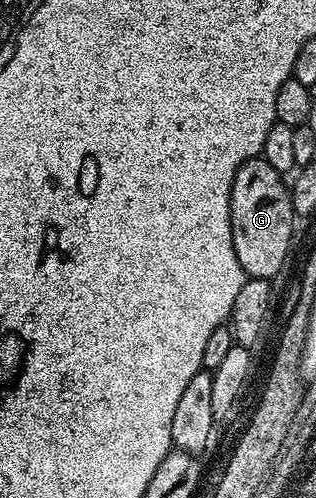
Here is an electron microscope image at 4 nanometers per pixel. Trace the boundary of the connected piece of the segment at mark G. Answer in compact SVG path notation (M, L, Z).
M248 160L239 166L235 174L235 182L231 186L231 230L233 231L233 245L235 258L239 258L239 266L244 270L246 277L255 280L272 281L273 276L281 272L285 259L289 256L289 247L293 244L293 194L286 177L275 170L264 160Z

